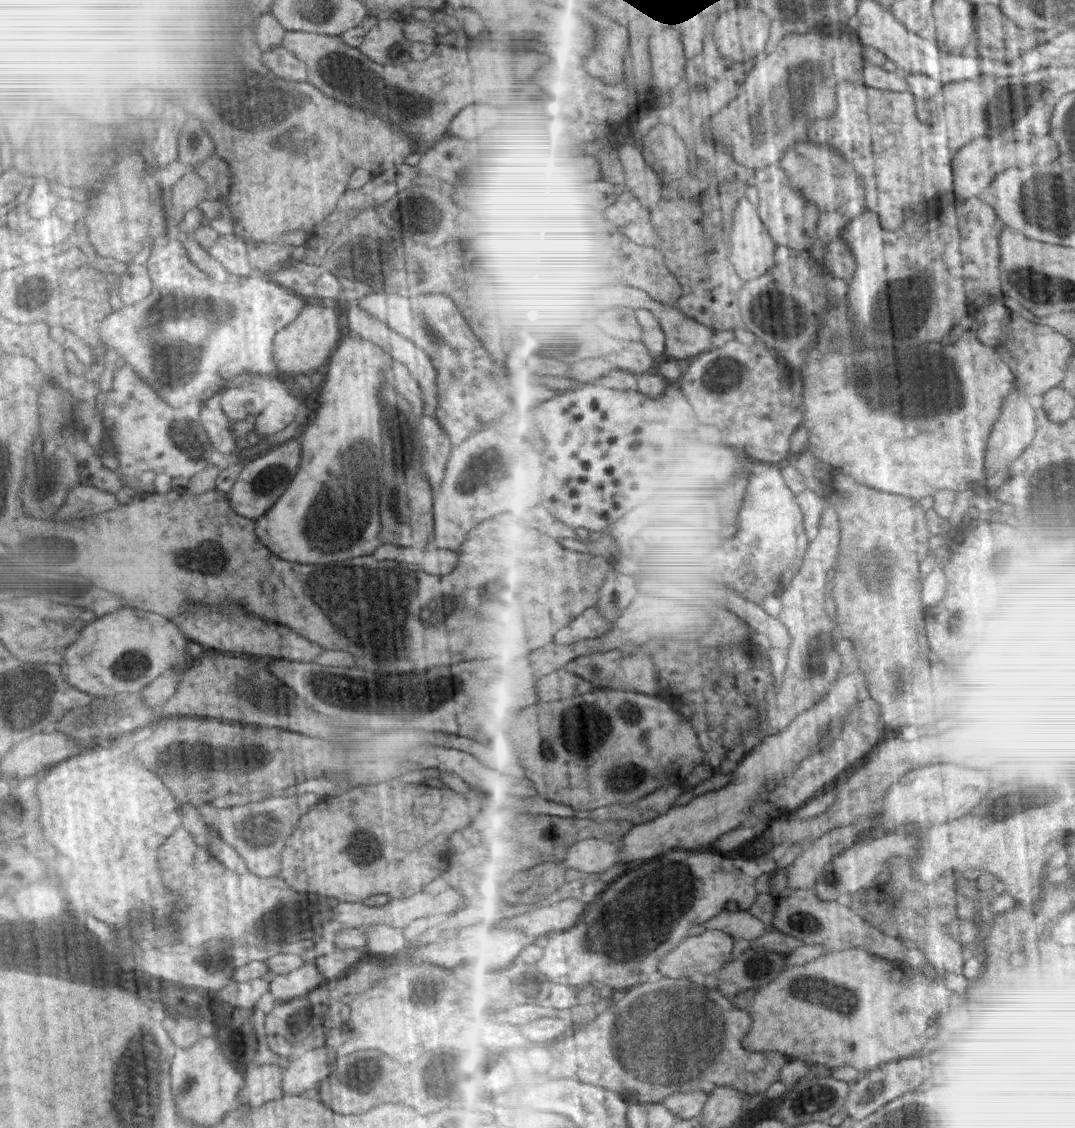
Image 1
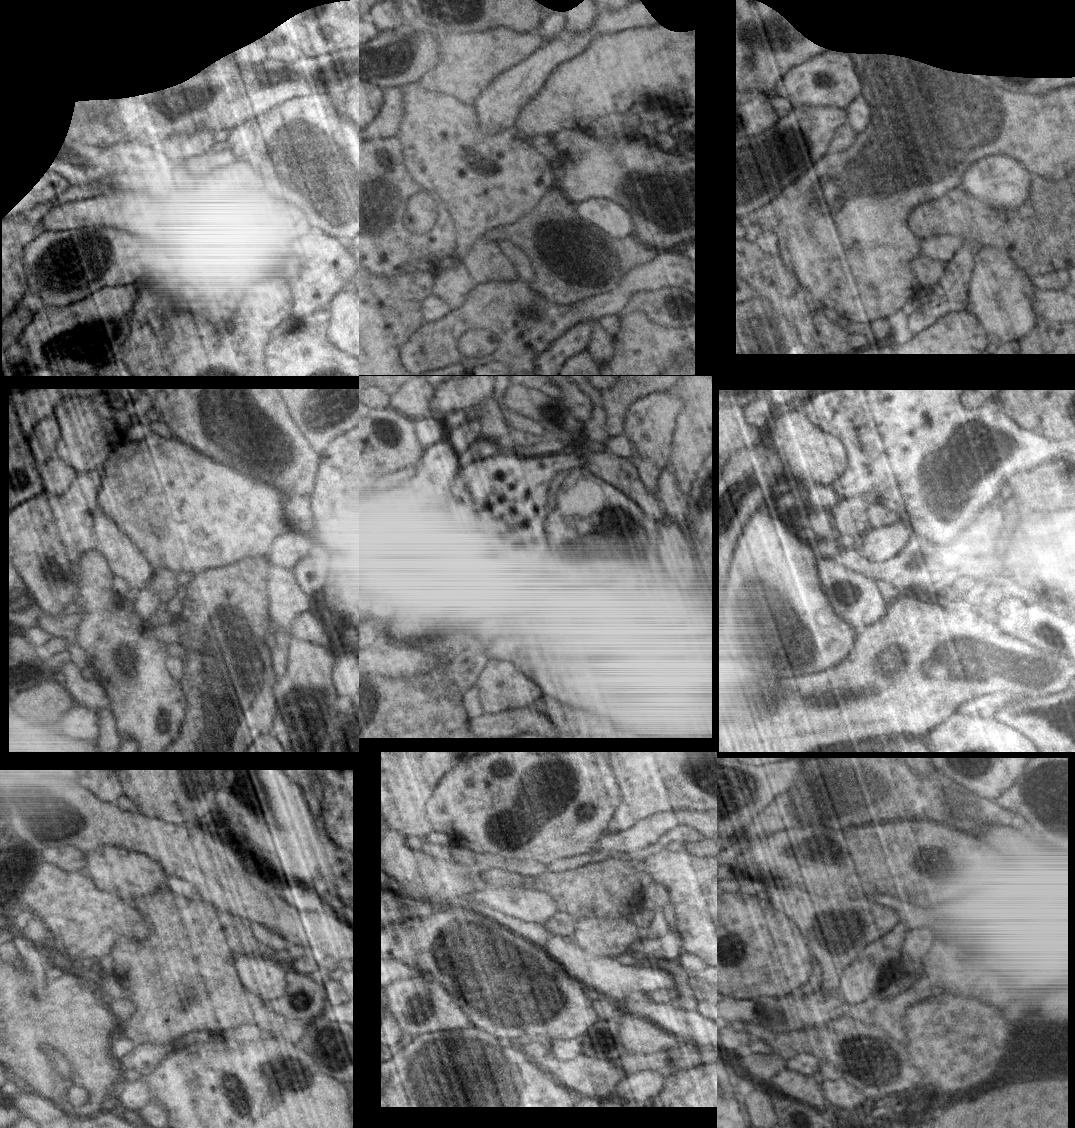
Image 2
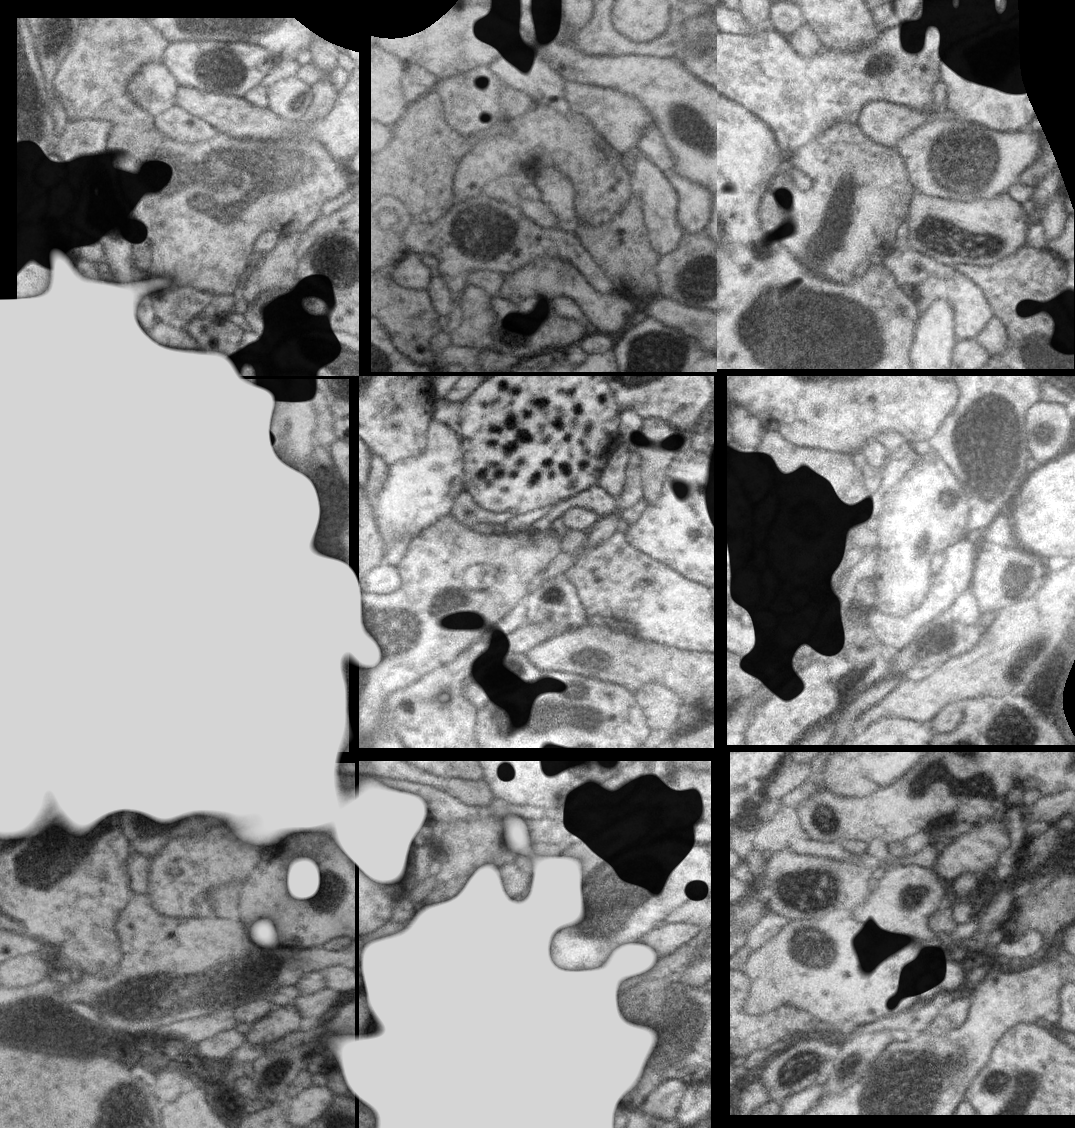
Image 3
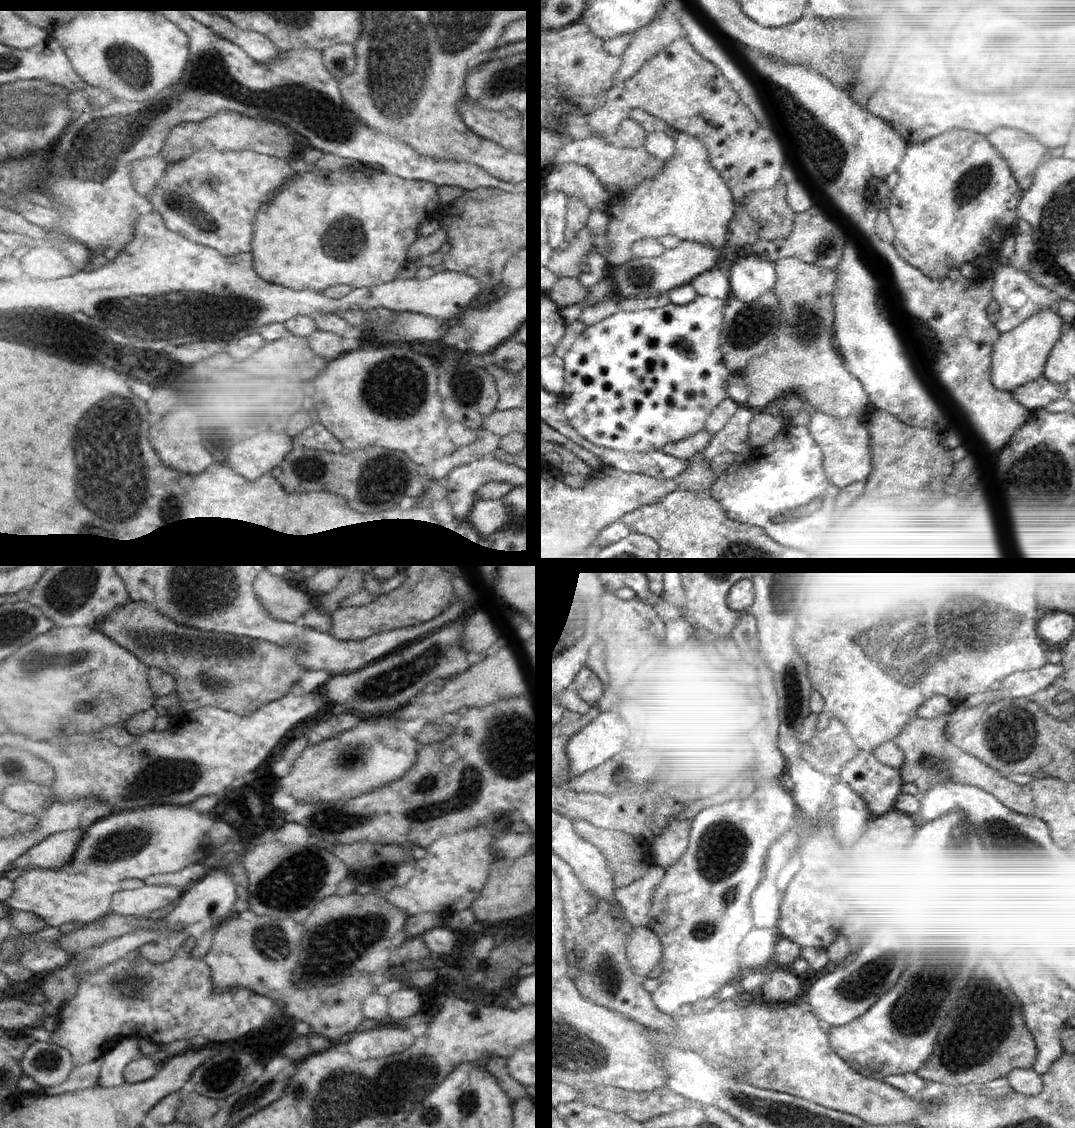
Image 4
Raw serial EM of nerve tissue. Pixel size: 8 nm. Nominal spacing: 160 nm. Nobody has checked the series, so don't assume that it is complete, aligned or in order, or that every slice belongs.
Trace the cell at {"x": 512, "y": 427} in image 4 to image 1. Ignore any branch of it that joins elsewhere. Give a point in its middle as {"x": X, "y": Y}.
{"x": 504, "y": 1037}

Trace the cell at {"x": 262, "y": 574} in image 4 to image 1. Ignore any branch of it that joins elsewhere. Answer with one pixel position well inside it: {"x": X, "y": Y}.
{"x": 813, "y": 662}

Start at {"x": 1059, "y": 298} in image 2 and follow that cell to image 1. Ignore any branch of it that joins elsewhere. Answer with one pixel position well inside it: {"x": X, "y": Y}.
{"x": 50, "y": 232}

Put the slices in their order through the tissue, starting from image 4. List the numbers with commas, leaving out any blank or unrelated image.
4, 3, 1, 2

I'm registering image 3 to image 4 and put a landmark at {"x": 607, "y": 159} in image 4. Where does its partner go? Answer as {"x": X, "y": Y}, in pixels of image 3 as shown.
{"x": 473, "y": 225}

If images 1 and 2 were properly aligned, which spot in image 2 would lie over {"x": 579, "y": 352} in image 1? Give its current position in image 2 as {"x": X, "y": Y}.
{"x": 528, "y": 411}

